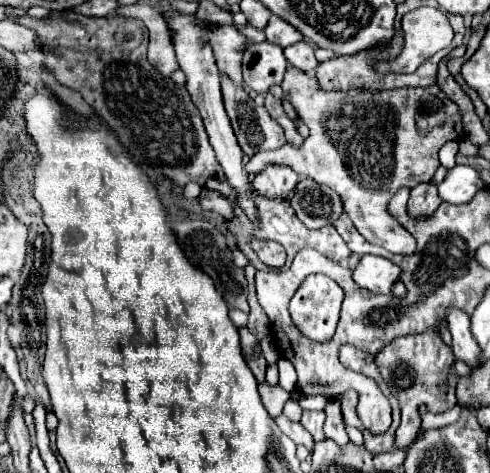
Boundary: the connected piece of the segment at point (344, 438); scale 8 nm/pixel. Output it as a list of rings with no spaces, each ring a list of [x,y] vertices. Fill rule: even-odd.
[[[332,400],[326,408],[326,424],[324,424],[324,432],[326,432],[326,438],[332,438],[336,444],[344,446],[346,442],[350,442],[348,438],[348,432],[344,428],[344,422],[340,418],[340,408],[338,408],[338,402]]]

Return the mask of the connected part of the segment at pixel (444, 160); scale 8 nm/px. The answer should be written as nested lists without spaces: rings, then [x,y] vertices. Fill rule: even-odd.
[[[456,140],[446,142],[446,144],[442,146],[442,150],[440,150],[440,164],[450,170],[450,168],[456,164],[456,162],[454,162],[456,154],[458,154],[458,142],[456,142]]]

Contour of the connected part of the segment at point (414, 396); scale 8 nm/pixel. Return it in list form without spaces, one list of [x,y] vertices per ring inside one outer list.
[[[426,330],[422,334],[412,334],[412,336],[398,336],[374,356],[374,364],[378,366],[382,378],[388,382],[392,394],[400,402],[402,422],[396,430],[398,448],[404,448],[414,440],[422,422],[420,408],[440,414],[456,406],[456,396],[452,392],[452,386],[448,388],[448,380],[446,380],[452,360],[454,360],[452,348],[444,344],[434,330]]]

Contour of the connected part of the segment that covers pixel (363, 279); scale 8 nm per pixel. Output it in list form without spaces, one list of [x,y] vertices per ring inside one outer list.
[[[372,254],[362,256],[358,268],[354,270],[354,282],[374,294],[390,294],[398,278],[400,270],[394,262]]]

